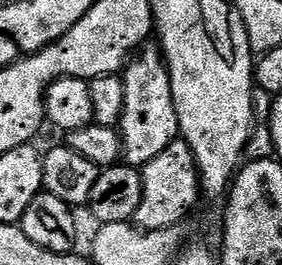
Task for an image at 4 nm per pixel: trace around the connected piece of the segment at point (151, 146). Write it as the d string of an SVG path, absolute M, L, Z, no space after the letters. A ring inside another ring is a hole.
M154 43L143 45L137 55L129 58L121 79L126 88L124 115L120 126L124 161L127 165L141 167L156 159L156 155L160 155L160 151L164 151L164 147L168 147L168 143L172 143L179 136L178 116L170 86L170 72L159 46Z

